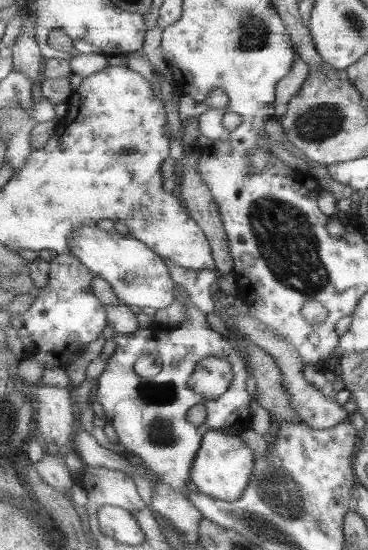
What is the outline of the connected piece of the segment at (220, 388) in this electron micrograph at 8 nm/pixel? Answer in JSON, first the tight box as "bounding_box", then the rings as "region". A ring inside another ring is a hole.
{"bounding_box":[190,357,233,402],"region":[[[211,357],[199,364],[190,386],[210,402],[218,402],[229,391],[233,376],[233,368],[227,360]]]}

